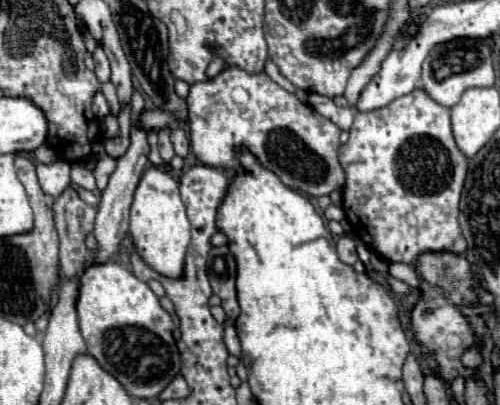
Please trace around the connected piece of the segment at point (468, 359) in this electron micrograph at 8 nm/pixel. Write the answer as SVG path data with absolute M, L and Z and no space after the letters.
M469 349L469 351L465 351L461 359L463 359L463 365L465 365L465 367L479 367L481 361L483 361L479 349Z

